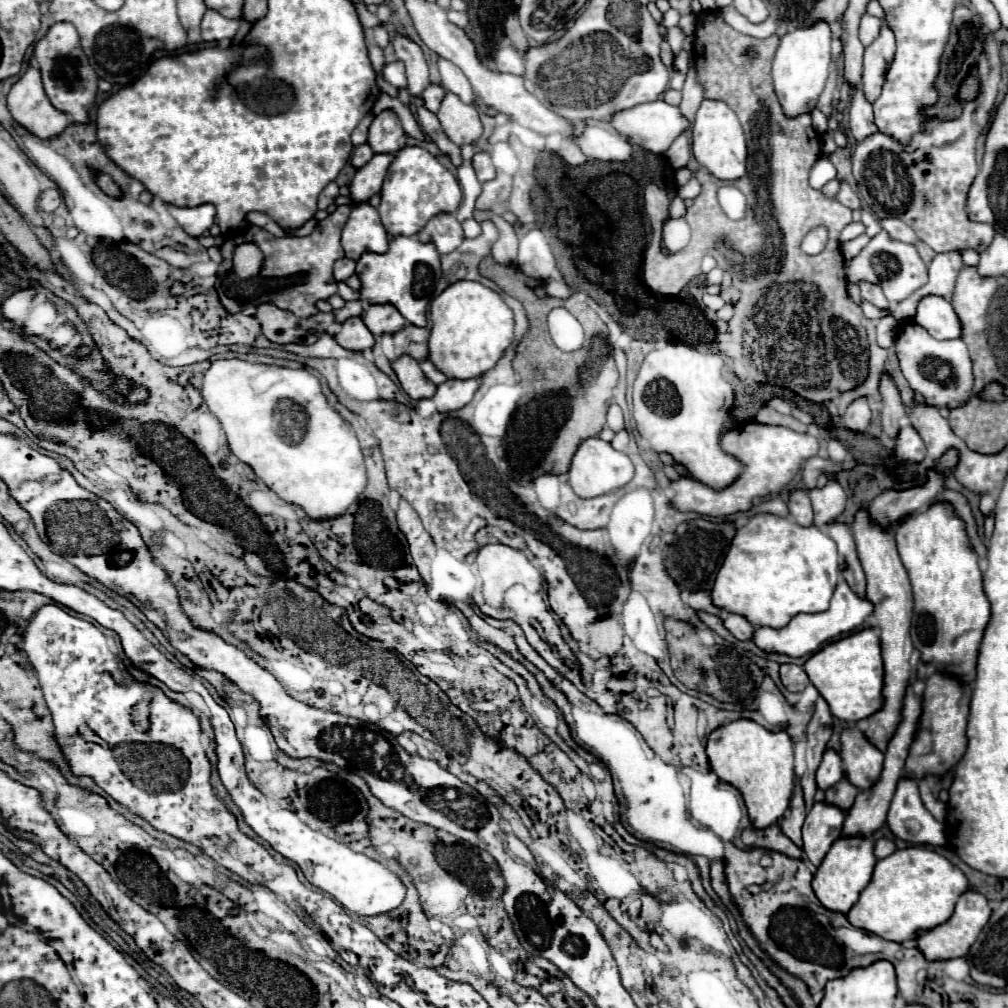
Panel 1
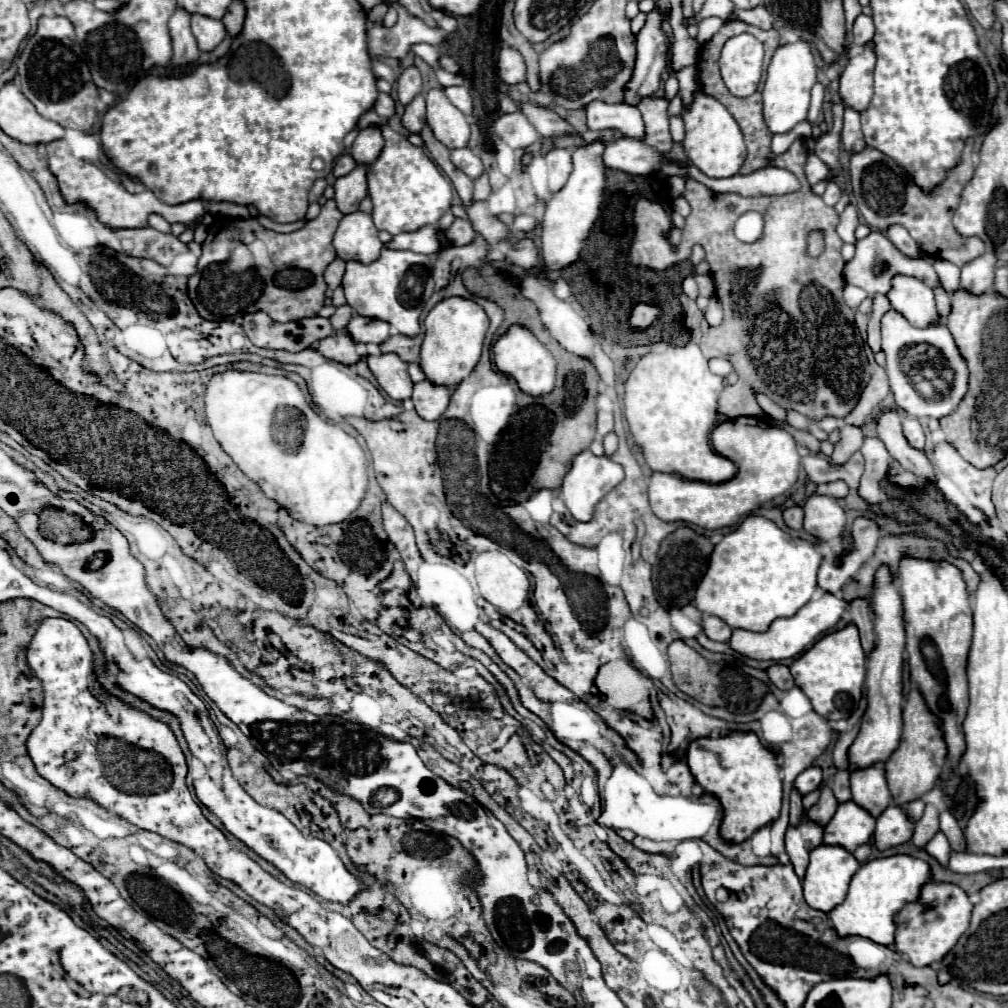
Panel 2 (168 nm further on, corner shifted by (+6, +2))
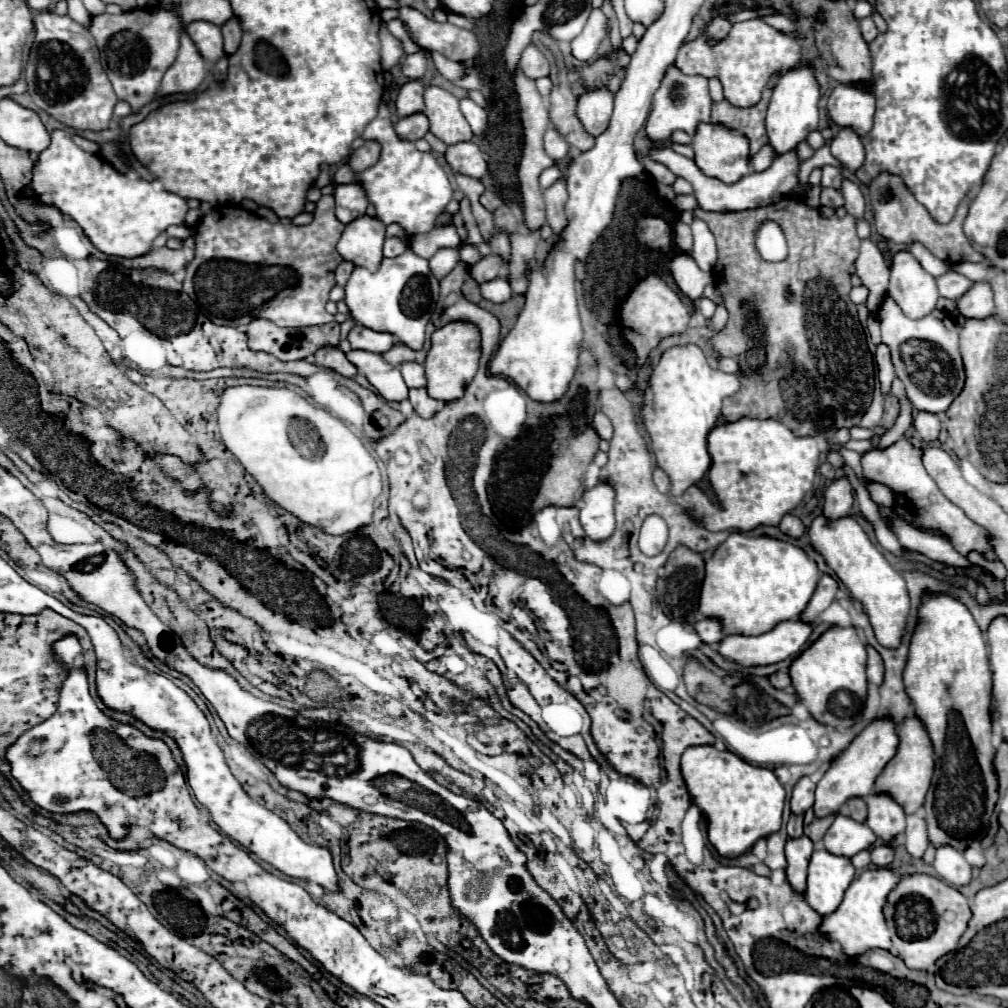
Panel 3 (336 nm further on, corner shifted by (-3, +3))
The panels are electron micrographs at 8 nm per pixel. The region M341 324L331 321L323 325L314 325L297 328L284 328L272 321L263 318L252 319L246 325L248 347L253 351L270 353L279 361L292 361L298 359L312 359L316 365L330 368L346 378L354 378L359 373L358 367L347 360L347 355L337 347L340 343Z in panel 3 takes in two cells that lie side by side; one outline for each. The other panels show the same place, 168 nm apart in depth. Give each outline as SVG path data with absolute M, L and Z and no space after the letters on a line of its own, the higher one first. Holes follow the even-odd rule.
M263 318L252 319L246 325L248 347L253 351L270 353L279 361L292 361L298 359L312 359L314 354L325 345L337 346L340 343L341 324L331 321L323 325L314 325L297 328L284 328L272 321Z
M325 345L312 357L313 362L321 367L330 368L346 378L354 378L359 373L358 367L347 360L347 355L340 347Z

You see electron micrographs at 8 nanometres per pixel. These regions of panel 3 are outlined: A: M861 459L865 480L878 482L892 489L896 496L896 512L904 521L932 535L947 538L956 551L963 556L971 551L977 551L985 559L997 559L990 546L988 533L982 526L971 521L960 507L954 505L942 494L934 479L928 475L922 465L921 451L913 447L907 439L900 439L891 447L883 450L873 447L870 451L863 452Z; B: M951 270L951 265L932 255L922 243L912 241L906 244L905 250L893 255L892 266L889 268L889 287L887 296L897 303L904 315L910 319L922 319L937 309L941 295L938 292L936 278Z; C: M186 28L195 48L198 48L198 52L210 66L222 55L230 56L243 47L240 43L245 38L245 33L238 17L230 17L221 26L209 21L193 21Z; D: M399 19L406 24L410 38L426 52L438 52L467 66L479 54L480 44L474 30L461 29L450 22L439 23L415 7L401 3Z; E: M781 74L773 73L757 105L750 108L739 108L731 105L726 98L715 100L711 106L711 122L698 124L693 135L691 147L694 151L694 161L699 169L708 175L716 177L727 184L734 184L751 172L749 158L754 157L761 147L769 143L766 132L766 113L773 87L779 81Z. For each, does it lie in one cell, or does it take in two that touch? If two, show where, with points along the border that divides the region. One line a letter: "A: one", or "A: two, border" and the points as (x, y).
A: one
B: two, border (905, 250), (920, 264), (935, 278)
C: two, border (221, 26), (220, 30), (225, 53)
D: one
E: two, border (711, 122), (720, 122), (740, 132), (749, 141), (749, 157)

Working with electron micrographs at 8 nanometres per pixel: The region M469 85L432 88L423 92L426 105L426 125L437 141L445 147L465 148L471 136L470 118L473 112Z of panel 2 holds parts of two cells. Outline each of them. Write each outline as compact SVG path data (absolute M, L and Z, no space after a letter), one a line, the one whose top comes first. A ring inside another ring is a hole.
M469 85L450 86L450 88L444 88L443 92L455 108L466 116L472 116L474 100Z
M432 88L423 92L426 105L426 125L429 125L437 141L445 147L465 148L471 136L469 116L451 104L443 88Z

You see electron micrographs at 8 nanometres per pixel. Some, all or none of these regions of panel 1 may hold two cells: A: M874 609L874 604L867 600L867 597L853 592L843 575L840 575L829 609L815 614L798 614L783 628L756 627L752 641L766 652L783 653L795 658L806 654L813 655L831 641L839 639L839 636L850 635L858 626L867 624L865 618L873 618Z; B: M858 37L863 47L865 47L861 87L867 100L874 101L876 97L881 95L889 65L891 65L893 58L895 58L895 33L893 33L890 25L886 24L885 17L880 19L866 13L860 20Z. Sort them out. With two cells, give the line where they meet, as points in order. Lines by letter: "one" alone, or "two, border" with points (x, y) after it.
A: one
B: two, border (882, 19), (877, 37), (865, 47)

